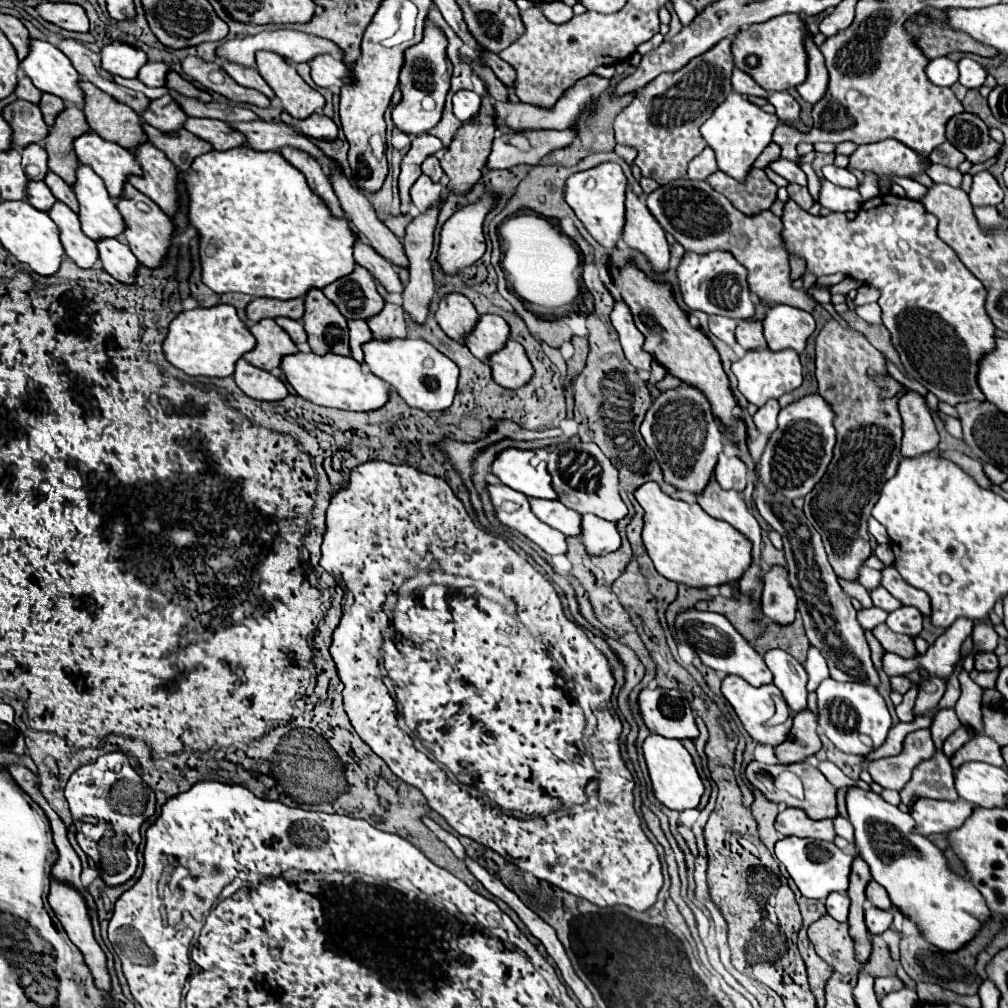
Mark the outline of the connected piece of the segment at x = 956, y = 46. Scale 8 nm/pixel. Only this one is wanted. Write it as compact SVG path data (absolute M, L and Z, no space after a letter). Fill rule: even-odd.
M913 21L905 23L905 29L909 35L913 35L915 45L925 53L925 57L941 57L951 51L967 51L981 57L995 57L997 49L987 47L973 37L965 35L963 31L955 31L943 23L931 23L931 25L915 25Z

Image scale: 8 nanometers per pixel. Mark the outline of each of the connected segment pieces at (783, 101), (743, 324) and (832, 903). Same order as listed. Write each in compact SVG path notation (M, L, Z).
M787 91L771 93L769 95L769 103L775 107L775 113L777 113L781 123L791 125L791 121L799 121L801 119L801 107Z
M755 319L737 321L735 337L737 337L737 343L743 349L763 349L763 347L767 347L767 341L763 337L763 321L755 321Z
M829 893L829 897L825 899L825 905L827 905L827 913L831 917L835 917L837 921L847 921L847 915L849 915L847 893Z

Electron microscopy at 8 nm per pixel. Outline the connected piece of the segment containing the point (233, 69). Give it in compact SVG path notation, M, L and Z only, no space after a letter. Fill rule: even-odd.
M227 61L223 63L223 69L225 69L225 73L227 73L233 81L237 81L239 85L257 89L257 91L261 91L263 95L267 95L269 99L275 97L275 93L271 91L271 87L263 81L263 77L261 77L255 69L247 69L247 67L241 67L241 65L235 65L235 63L227 63Z

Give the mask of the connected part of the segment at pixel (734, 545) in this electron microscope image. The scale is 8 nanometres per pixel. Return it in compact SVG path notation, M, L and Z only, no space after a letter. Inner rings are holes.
M645 483L643 487L639 487L635 491L635 499L639 501L639 505L645 511L645 525L643 525L643 543L645 549L655 565L655 569L677 583L685 583L689 587L709 587L709 585L723 585L723 583L731 583L737 581L747 567L751 565L751 543L749 539L745 539L739 531L735 531L729 523L713 519L711 515L707 515L699 503L685 503L681 499L673 499L667 493L663 493L659 489L657 483Z

